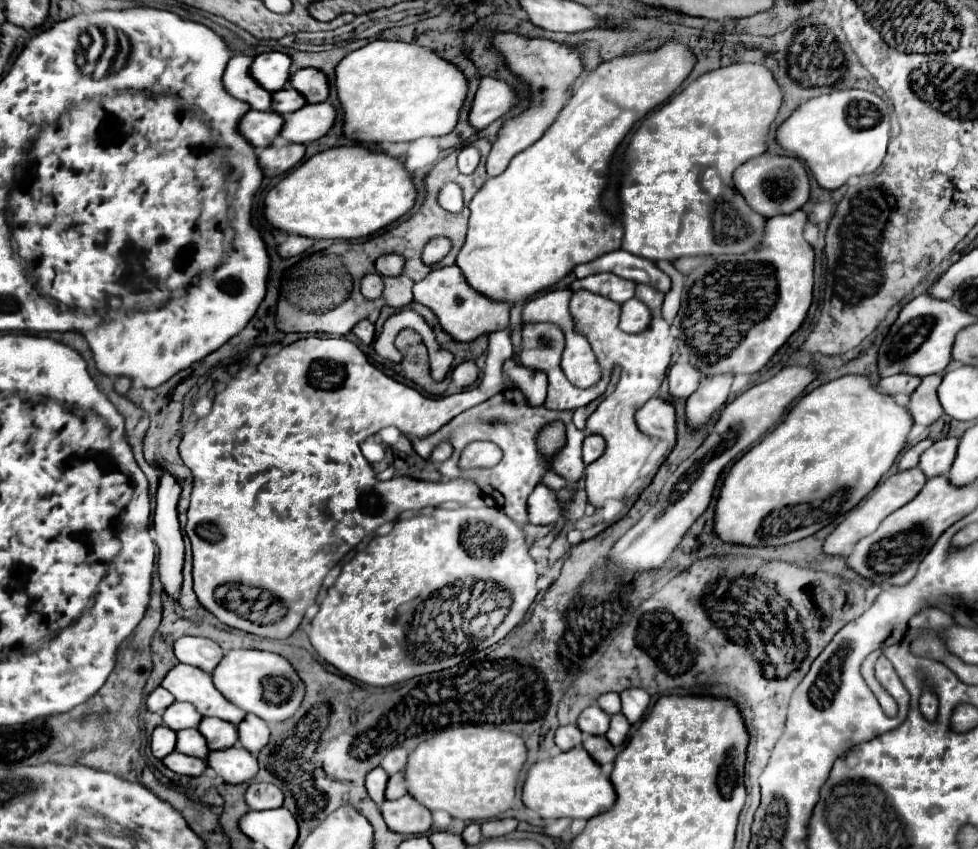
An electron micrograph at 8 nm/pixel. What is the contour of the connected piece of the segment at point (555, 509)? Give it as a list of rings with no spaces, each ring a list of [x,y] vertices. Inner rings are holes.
[[[538,483],[527,500],[529,522],[534,525],[556,523],[556,519],[562,515],[562,507],[558,503],[556,491]]]

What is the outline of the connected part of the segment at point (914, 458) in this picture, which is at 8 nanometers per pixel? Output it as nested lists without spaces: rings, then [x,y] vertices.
[[[924,439],[924,441],[916,443],[914,447],[910,447],[910,449],[900,457],[898,469],[904,471],[904,469],[910,469],[910,467],[916,467],[916,465],[918,465],[918,459],[920,459],[920,453],[922,453],[924,449],[928,449],[932,443],[934,443],[932,439]]]

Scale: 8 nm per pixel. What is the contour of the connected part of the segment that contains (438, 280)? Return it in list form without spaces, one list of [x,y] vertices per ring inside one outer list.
[[[458,265],[434,269],[426,279],[414,285],[414,293],[416,293],[416,301],[430,307],[438,315],[444,331],[452,335],[456,341],[474,341],[484,333],[494,333],[508,327],[512,305],[506,301],[488,299],[486,295],[474,291],[466,283],[466,277]]]

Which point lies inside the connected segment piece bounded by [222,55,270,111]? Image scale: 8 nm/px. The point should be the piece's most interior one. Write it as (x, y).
(239, 85)

